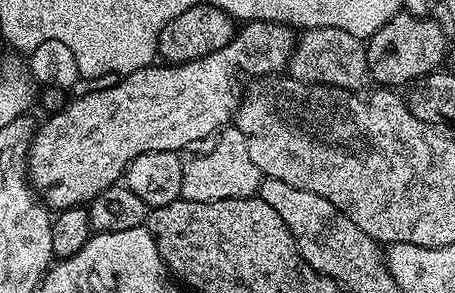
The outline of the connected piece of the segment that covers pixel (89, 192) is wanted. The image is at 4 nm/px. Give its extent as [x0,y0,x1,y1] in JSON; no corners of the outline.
[27,22,297,211]

